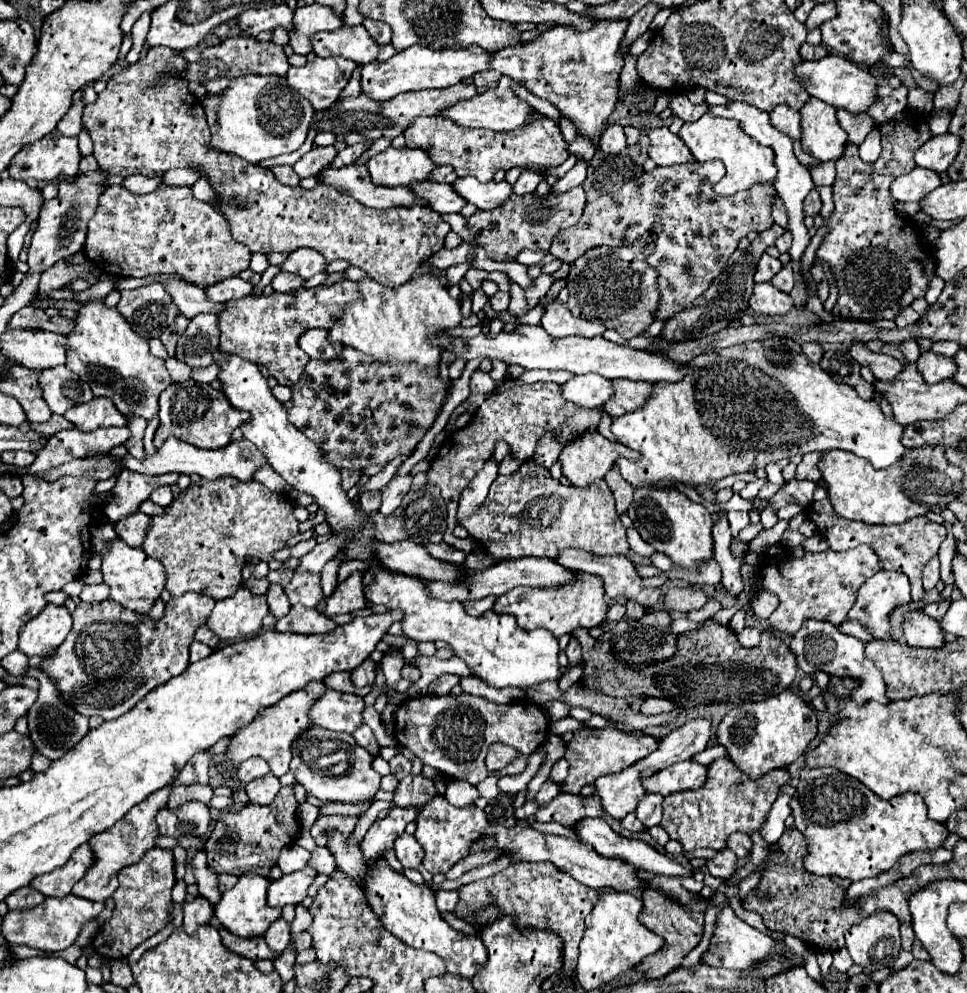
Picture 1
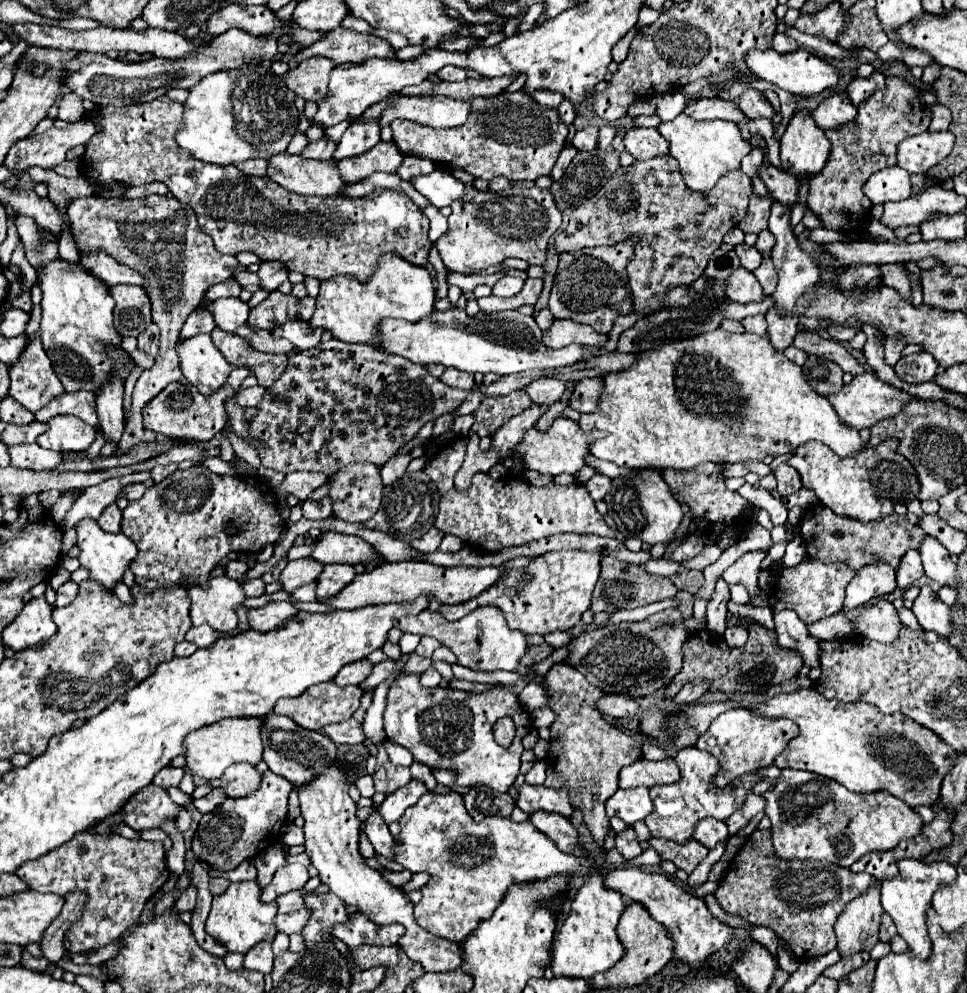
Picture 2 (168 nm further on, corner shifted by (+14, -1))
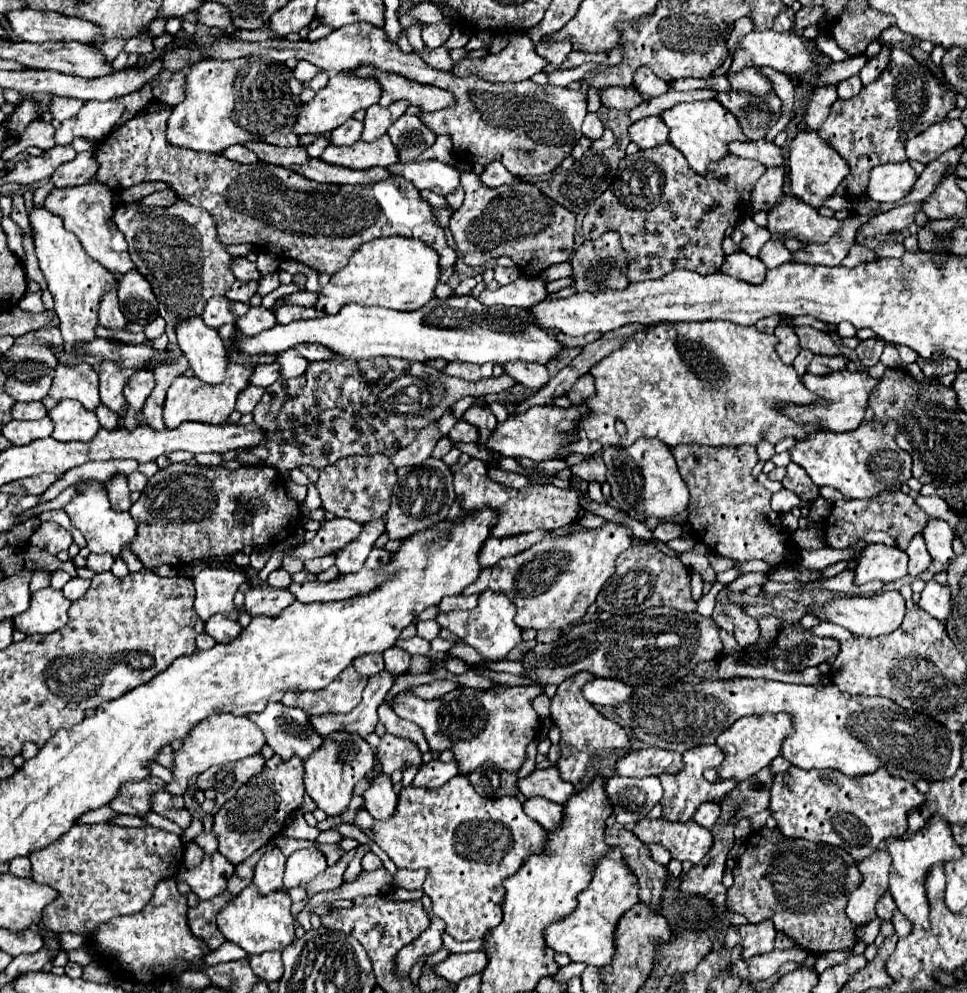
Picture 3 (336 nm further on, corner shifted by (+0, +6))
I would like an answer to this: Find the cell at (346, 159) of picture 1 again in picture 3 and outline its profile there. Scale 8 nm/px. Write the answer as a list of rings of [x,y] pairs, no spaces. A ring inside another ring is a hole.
[[[397,101],[395,105],[389,105],[389,107],[381,107],[381,105],[371,105],[367,109],[367,115],[365,115],[365,129],[361,133],[361,139],[371,143],[371,141],[377,141],[381,135],[387,133],[389,125],[393,125],[407,109],[407,101]]]

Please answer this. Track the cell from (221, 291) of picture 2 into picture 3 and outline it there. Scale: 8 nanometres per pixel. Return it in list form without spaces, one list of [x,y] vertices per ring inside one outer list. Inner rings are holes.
[[[235,281],[233,287],[225,293],[231,301],[241,301],[241,303],[249,303],[251,295],[257,291],[257,283],[243,283],[243,281]]]

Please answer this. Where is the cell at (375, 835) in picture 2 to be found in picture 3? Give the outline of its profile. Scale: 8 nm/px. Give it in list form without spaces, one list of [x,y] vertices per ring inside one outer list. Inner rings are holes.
[[[377,775],[375,779],[371,779],[371,787],[363,793],[363,797],[365,797],[365,809],[377,821],[391,819],[399,801],[397,793],[393,791],[391,779],[383,775]]]

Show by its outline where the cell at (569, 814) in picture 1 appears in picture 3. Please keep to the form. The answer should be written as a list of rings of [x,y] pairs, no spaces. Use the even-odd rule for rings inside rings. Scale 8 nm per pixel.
[[[557,767],[535,769],[527,779],[517,781],[517,785],[525,797],[545,797],[561,805],[565,805],[573,793],[573,785],[561,779]]]

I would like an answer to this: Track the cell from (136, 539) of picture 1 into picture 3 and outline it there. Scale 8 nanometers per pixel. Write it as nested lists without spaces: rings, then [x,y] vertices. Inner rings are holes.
[[[115,477],[115,481],[107,483],[107,493],[111,499],[111,509],[113,511],[129,511],[133,501],[131,501],[131,491],[127,487],[125,477]]]

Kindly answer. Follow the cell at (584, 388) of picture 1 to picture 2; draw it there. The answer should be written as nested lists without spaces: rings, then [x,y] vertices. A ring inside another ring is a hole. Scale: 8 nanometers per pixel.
[[[539,378],[525,386],[527,396],[535,404],[545,404],[545,406],[551,406],[553,402],[557,402],[565,394],[565,390],[567,390],[565,382],[561,382],[557,378]]]

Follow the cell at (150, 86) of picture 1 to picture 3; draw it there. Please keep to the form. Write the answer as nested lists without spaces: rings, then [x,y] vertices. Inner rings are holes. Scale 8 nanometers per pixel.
[[[151,101],[143,111],[139,111],[131,121],[125,123],[125,129],[115,129],[101,143],[97,143],[95,157],[99,163],[99,171],[95,179],[103,181],[105,185],[111,185],[111,189],[127,189],[143,181],[165,181],[171,189],[177,191],[179,199],[185,199],[191,205],[203,207],[211,213],[211,217],[217,221],[219,239],[225,245],[251,243],[259,249],[267,247],[271,249],[271,253],[279,255],[279,259],[293,259],[327,275],[333,275],[339,269],[343,269],[351,259],[351,253],[355,253],[359,245],[369,243],[375,237],[391,237],[391,235],[419,239],[439,253],[441,267],[455,265],[457,255],[447,245],[445,233],[433,213],[431,203],[421,197],[407,197],[405,191],[401,191],[401,187],[395,185],[391,179],[379,181],[373,185],[317,183],[291,169],[283,169],[267,163],[243,165],[215,153],[183,149],[167,141],[167,121],[171,111],[173,111],[171,105]]]

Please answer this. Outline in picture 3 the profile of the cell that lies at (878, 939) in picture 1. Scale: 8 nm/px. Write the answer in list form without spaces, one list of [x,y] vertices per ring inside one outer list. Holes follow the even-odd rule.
[[[877,849],[871,857],[859,863],[859,871],[863,873],[863,883],[849,895],[847,903],[847,917],[857,927],[867,925],[877,917],[877,901],[889,891],[889,853],[885,849]]]

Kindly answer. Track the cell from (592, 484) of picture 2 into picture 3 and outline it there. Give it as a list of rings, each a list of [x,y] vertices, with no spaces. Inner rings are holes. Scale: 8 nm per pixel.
[[[589,457],[587,461],[573,465],[571,471],[573,471],[573,475],[577,475],[585,481],[597,481],[599,485],[605,483],[605,475],[607,475],[607,467],[601,461],[601,457]]]

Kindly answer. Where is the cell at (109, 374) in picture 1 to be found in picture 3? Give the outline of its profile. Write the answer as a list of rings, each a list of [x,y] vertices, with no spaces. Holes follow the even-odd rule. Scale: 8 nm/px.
[[[35,207],[29,213],[29,223],[35,231],[35,253],[39,259],[39,267],[45,275],[45,281],[49,285],[49,291],[55,299],[55,313],[59,317],[59,329],[61,329],[61,337],[65,341],[65,351],[73,355],[71,365],[77,365],[77,359],[83,359],[83,349],[75,347],[87,341],[97,339],[95,329],[99,325],[99,297],[103,297],[105,293],[109,293],[111,289],[115,289],[117,279],[111,271],[107,271],[105,267],[101,267],[97,261],[93,261],[91,257],[87,257],[81,241],[75,237],[75,233],[67,231],[63,227],[61,217],[55,217],[51,213],[47,213],[45,207]]]

